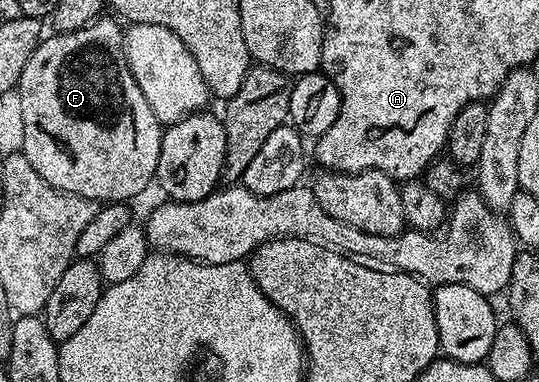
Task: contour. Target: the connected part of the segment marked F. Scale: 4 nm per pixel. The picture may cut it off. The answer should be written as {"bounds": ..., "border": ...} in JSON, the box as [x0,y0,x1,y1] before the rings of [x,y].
{"bounds":[19,17,163,205],"border":[[[102,17],[77,31],[63,32],[61,34],[53,33],[50,34],[50,39],[49,36],[42,38],[40,45],[35,49],[35,53],[31,53],[31,61],[27,61],[19,84],[23,113],[23,143],[21,150],[24,151],[27,161],[31,161],[35,173],[39,173],[39,177],[43,177],[43,181],[47,181],[55,189],[66,191],[79,197],[96,199],[98,204],[101,205],[130,201],[129,199],[135,198],[148,183],[152,184],[154,182],[157,166],[159,165],[159,149],[161,148],[161,132],[163,130],[162,124],[158,123],[155,113],[151,109],[151,105],[147,105],[147,97],[143,97],[143,89],[139,89],[139,85],[125,60],[123,50],[125,36],[122,24],[116,18],[113,19]]]}

